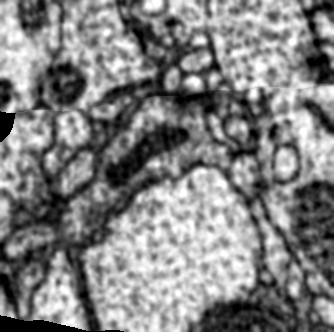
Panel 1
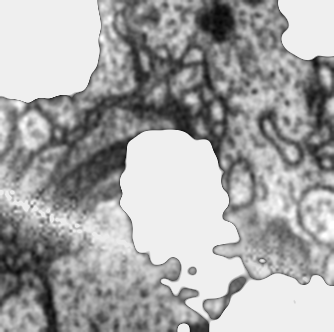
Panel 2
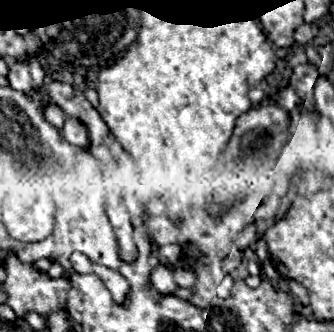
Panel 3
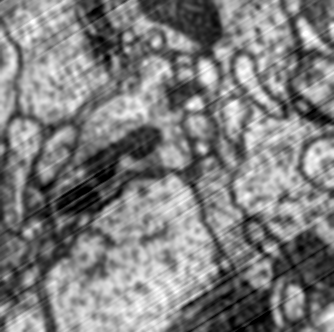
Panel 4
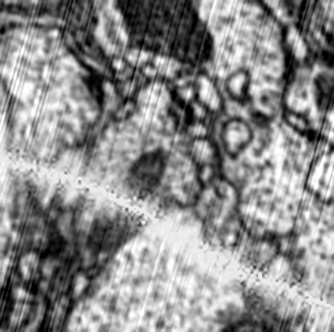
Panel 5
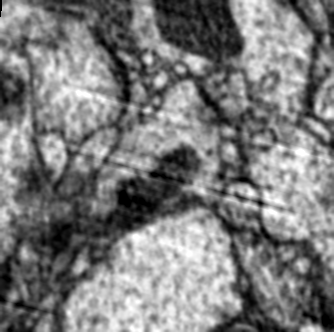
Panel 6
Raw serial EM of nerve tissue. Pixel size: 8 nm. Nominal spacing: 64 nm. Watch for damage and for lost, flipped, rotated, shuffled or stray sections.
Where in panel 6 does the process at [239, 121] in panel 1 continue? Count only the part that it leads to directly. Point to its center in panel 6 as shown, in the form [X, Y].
[230, 153]

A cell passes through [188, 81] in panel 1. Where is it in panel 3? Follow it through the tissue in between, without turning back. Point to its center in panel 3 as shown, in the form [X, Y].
[182, 277]

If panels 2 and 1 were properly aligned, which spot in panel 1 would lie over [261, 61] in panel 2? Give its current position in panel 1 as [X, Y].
[266, 38]

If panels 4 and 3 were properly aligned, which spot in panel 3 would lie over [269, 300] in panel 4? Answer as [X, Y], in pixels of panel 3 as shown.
[45, 70]

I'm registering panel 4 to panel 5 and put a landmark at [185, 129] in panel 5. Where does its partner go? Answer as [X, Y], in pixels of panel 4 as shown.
[187, 105]

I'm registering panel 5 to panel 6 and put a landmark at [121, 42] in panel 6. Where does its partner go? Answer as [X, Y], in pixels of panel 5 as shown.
[89, 50]

